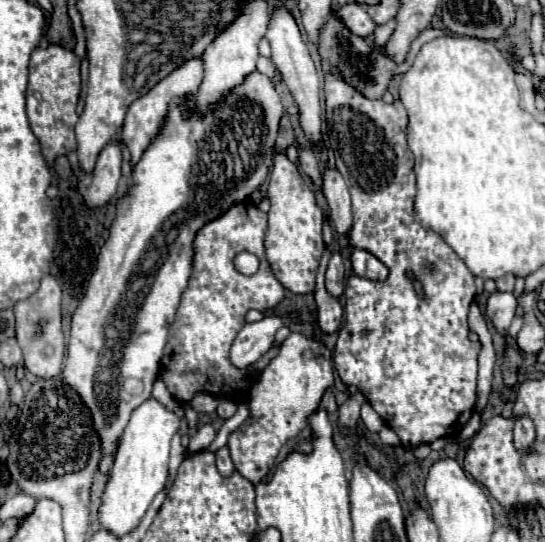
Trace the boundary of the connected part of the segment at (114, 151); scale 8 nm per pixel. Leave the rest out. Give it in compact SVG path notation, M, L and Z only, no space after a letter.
M111 138L109 144L101 150L101 154L97 158L97 166L91 174L81 172L76 152L70 152L67 155L72 170L76 176L79 176L79 192L83 194L83 198L89 206L93 206L93 208L103 206L117 192L117 184L121 178L123 146L125 146L123 140Z

